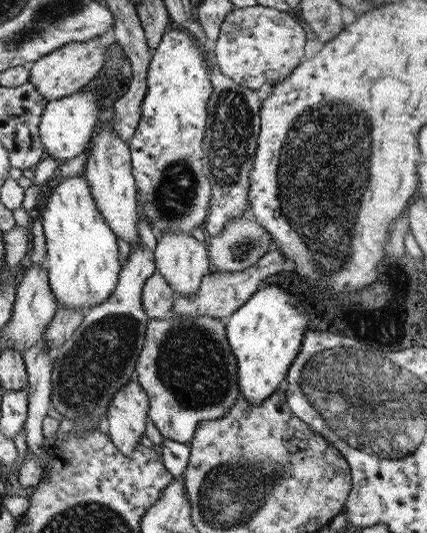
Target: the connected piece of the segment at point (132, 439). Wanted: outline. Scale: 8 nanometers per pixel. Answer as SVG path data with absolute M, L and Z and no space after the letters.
M135 380L123 386L108 406L106 417L109 430L107 430L107 435L126 455L133 452L135 445L140 443L143 432L145 432L150 403L147 395L144 388Z

